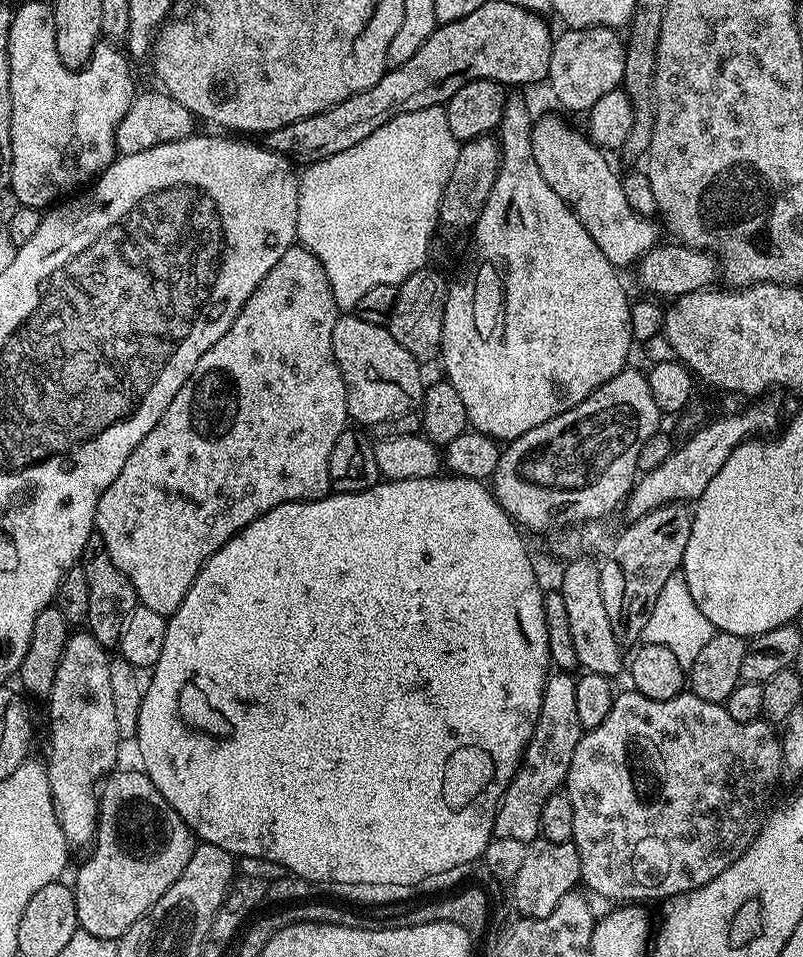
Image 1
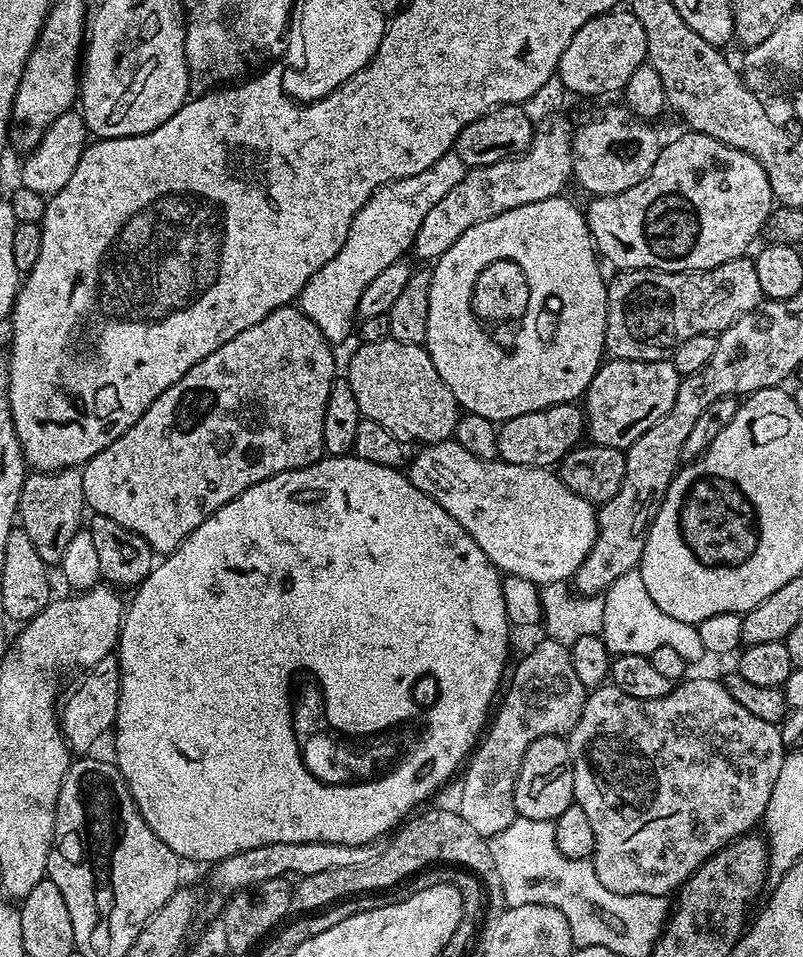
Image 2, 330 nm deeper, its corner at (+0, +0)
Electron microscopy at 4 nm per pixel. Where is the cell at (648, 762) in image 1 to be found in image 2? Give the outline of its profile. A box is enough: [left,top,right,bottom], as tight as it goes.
[566,679,786,896]

